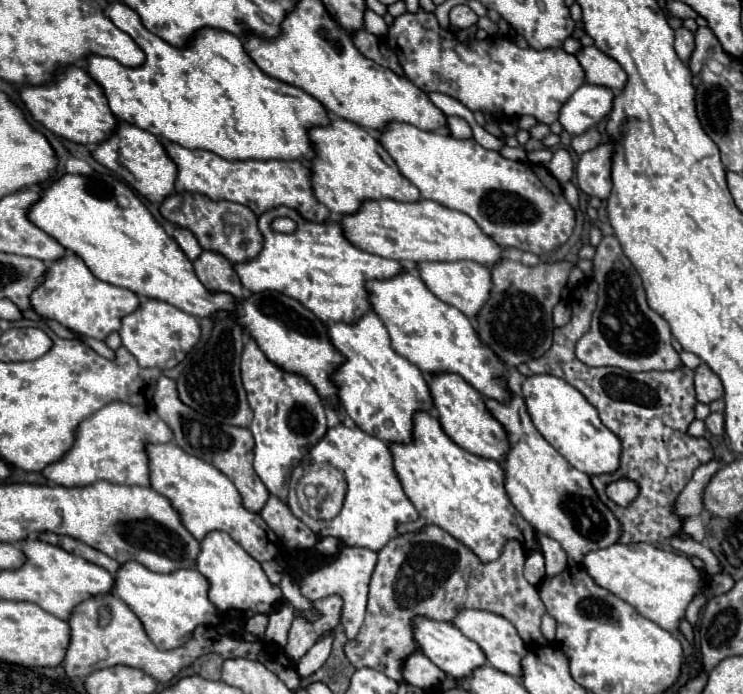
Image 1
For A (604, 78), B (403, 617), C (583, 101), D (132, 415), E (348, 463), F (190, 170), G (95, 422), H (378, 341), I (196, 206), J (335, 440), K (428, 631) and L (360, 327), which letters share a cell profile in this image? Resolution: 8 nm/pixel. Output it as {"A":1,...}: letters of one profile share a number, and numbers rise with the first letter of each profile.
{"A":1,"B":2,"C":3,"D":4,"E":5,"F":6,"G":4,"H":7,"I":8,"J":5,"K":9,"L":7}

